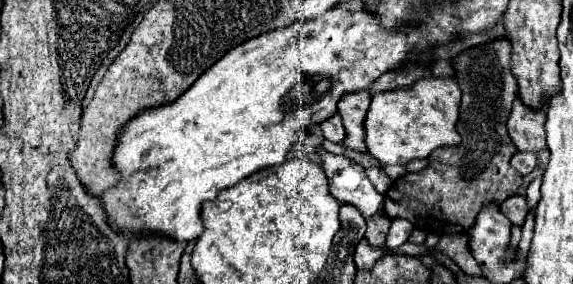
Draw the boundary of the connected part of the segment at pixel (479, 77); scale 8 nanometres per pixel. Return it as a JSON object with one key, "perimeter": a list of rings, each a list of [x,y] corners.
{"perimeter":[[[501,36],[487,44],[473,46],[451,62],[455,70],[453,78],[463,92],[457,122],[461,142],[437,148],[431,152],[431,164],[425,170],[395,180],[385,194],[383,206],[389,218],[411,220],[415,228],[437,236],[465,234],[475,224],[485,202],[507,200],[523,182],[523,176],[511,166],[511,156],[517,150],[507,132],[511,106],[517,98],[517,82],[511,72],[511,40]]]}

